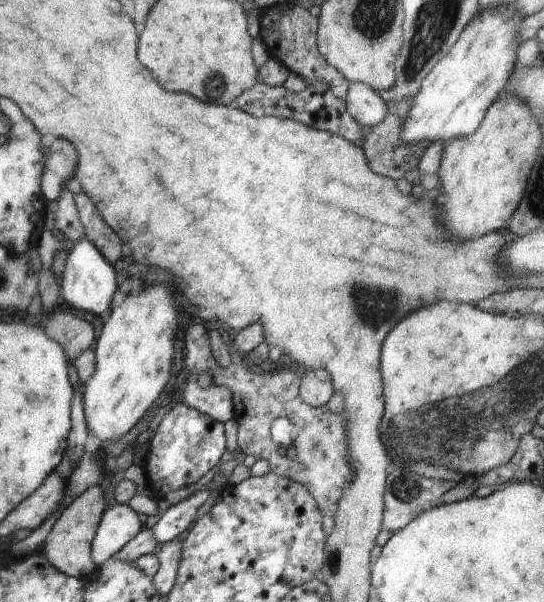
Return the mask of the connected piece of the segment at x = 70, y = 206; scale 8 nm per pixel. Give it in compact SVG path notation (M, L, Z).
M72 177L63 190L58 201L58 211L56 212L55 231L65 239L79 241L85 236L83 224L79 218L79 212L74 202L75 190L80 189L81 184Z

